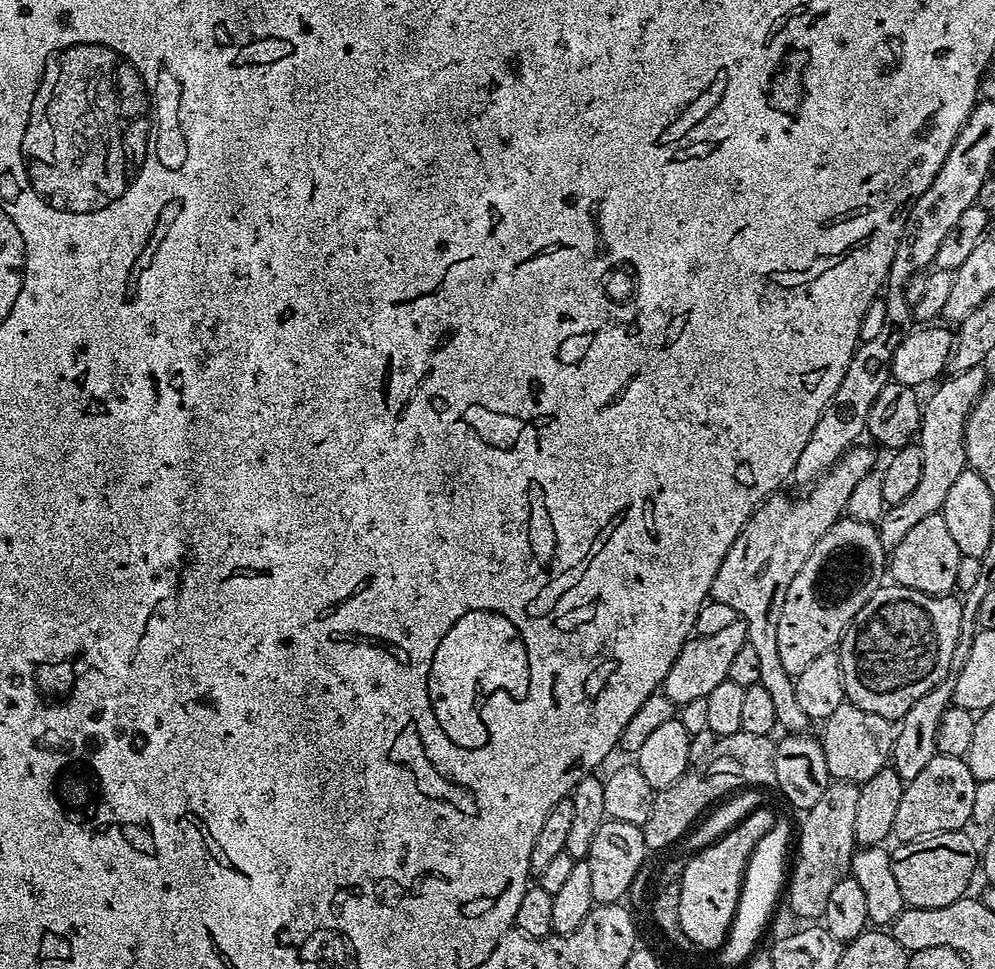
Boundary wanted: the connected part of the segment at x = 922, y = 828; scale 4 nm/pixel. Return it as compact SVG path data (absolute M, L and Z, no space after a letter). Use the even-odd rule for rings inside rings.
M938 754L930 758L918 778L907 781L904 785L902 802L898 802L898 811L894 814L892 836L898 838L900 844L909 844L934 834L967 829L974 810L977 783L974 774L970 774L970 766L965 757Z

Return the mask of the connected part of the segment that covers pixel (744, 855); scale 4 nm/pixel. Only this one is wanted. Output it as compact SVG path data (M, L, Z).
M767 806L756 808L747 816L742 818L728 831L725 836L720 836L712 844L699 849L684 865L684 873L681 876L681 897L678 901L678 919L680 928L690 938L697 949L713 948L719 949L728 936L728 930L735 916L736 907L739 904L740 888L743 886L744 871L747 868L748 859L754 854L755 846L765 837L766 832L774 826L777 813L772 813Z

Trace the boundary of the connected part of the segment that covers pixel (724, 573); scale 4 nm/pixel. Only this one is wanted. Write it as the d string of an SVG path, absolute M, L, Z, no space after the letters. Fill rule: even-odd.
M860 447L849 448L848 453L834 467L816 479L815 484L805 491L808 492L805 496L800 496L797 500L787 500L784 494L769 496L744 523L738 538L734 538L734 546L730 546L726 558L722 558L722 566L718 566L718 574L714 574L711 599L726 602L726 606L730 606L730 610L734 610L737 617L748 625L747 643L754 646L754 651L758 653L758 658L762 662L759 684L766 689L771 701L774 702L777 725L781 729L784 727L783 731L788 734L807 733L810 721L808 715L802 710L802 706L798 706L798 694L793 677L786 674L786 670L782 667L782 660L778 658L778 634L776 633L778 614L782 610L786 590L790 590L790 582L794 582L794 574L802 570L806 558L810 558L810 550L814 550L822 534L826 534L826 530L830 530L830 526L834 526L836 521L845 515L854 486L858 486L858 482L862 482L862 478L866 478L866 474L877 467L875 454L868 448Z

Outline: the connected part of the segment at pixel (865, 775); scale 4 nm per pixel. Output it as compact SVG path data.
M845 702L830 714L828 720L823 721L824 737L819 737L819 744L824 749L828 775L833 781L847 780L857 786L865 784L878 770L882 770L889 763L892 754L892 741L894 739L893 721L882 718L882 714L870 714L870 710L862 710L858 706Z

